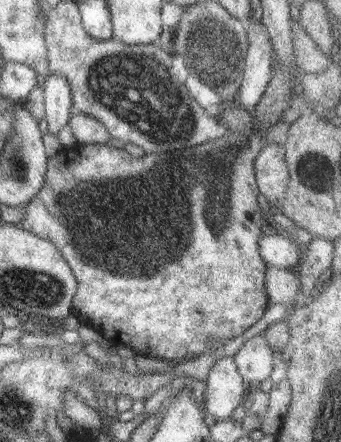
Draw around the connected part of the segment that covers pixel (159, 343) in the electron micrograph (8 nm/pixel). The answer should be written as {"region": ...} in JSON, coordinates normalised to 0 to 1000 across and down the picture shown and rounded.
{"region":[[[739,292],[721,299],[680,296],[663,308],[543,337],[428,346],[408,357],[387,355],[370,337],[340,335],[323,326],[226,326],[214,335],[182,333],[164,348],[141,355],[141,362],[188,362],[194,367],[188,389],[176,380],[164,385],[164,398],[176,403],[170,416],[188,412],[182,394],[205,394],[205,403],[217,403],[217,416],[194,421],[194,430],[147,425],[141,416],[126,416],[117,432],[100,441],[100,450],[67,466],[70,489],[50,511],[161,552],[211,611],[223,640],[232,643],[208,690],[208,710],[223,719],[246,722],[246,731],[270,738],[334,783],[381,785],[405,803],[481,812],[501,828],[513,824],[519,810],[551,808],[551,801],[581,801],[581,805],[619,801],[677,765],[745,738],[768,722],[792,688],[777,656],[777,618],[786,604],[760,575],[760,541],[771,532],[768,511],[786,500],[751,455],[757,434],[745,380],[748,357],[774,328],[774,292]]]}

